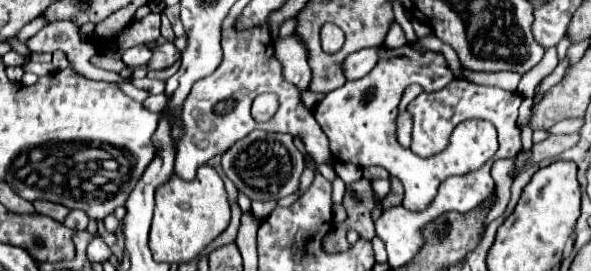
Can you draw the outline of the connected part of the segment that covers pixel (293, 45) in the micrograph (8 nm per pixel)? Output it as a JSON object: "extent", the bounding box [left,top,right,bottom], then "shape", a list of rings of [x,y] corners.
{"extent":[275,35,311,89],"shape":[[[299,35],[289,37],[277,37],[275,39],[275,57],[281,63],[283,79],[297,85],[299,89],[307,89],[311,81],[311,69],[309,69],[309,53],[305,43],[299,39]]]}

